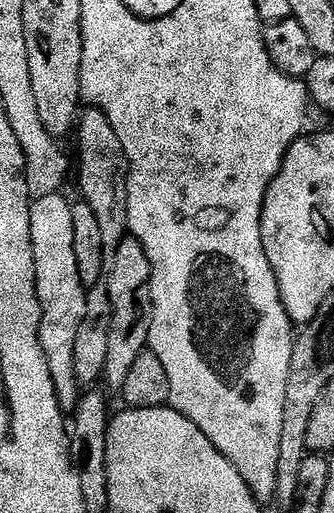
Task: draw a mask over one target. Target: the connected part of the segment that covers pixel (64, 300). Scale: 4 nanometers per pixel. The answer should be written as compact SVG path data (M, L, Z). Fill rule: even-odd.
M63 195L47 196L32 200L30 204L30 242L34 254L34 274L36 275L36 297L40 303L40 346L52 375L53 388L60 407L75 409L80 392L76 378L74 358L78 355L76 339L80 336L80 327L84 324L84 315L88 312L88 296L84 283L80 280L78 266L74 262L74 218L72 204L63 200Z

